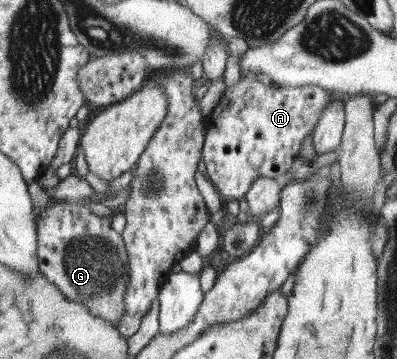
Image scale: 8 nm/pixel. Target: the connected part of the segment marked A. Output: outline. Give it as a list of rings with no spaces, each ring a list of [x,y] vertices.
[[[244,75],[240,84],[225,89],[220,105],[206,120],[203,148],[206,177],[223,200],[242,199],[258,178],[280,179],[299,155],[302,139],[312,133],[330,92],[316,86],[286,88],[274,81],[264,85]]]

